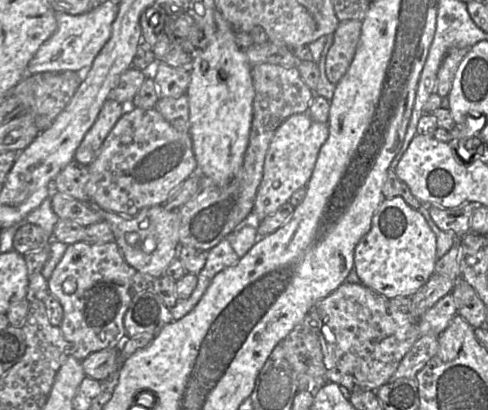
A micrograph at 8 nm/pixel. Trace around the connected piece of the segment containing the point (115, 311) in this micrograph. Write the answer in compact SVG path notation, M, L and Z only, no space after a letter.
M80 241L67 245L63 257L47 280L49 293L58 299L63 308L59 327L67 342L67 355L82 361L94 352L120 347L127 338L124 315L137 294L152 290L153 280L155 279L142 275L126 263L115 241L105 244Z

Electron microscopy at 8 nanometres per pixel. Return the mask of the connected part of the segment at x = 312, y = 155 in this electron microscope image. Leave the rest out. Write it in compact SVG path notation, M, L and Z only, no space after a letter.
M307 113L294 114L278 127L265 156L263 176L254 202L253 210L260 221L289 202L298 189L307 186L328 136L328 123L316 122Z

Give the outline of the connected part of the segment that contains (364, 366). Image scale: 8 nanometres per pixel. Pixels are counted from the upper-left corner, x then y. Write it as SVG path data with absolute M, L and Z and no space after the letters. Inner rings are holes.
M344 281L334 292L332 292L327 297L319 300L316 304L314 304L311 310L313 309L316 309L316 313L319 314L320 318L319 340L323 354L323 363L326 369L327 381L339 384L346 392L376 391L382 385L387 383L390 380L390 377L398 368L401 360L410 350L415 341L421 336L419 331L420 317L414 317L414 315L410 313L398 311L396 308L390 305L390 300L387 297L364 286L362 283L352 283Z

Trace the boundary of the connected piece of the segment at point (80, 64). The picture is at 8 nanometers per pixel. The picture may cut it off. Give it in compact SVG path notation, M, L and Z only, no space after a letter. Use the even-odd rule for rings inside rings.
M105 2L90 12L71 15L55 11L58 28L38 49L27 66L27 74L33 75L51 71L76 71L84 73L88 70L101 49L111 36L112 24L118 15L118 4Z

